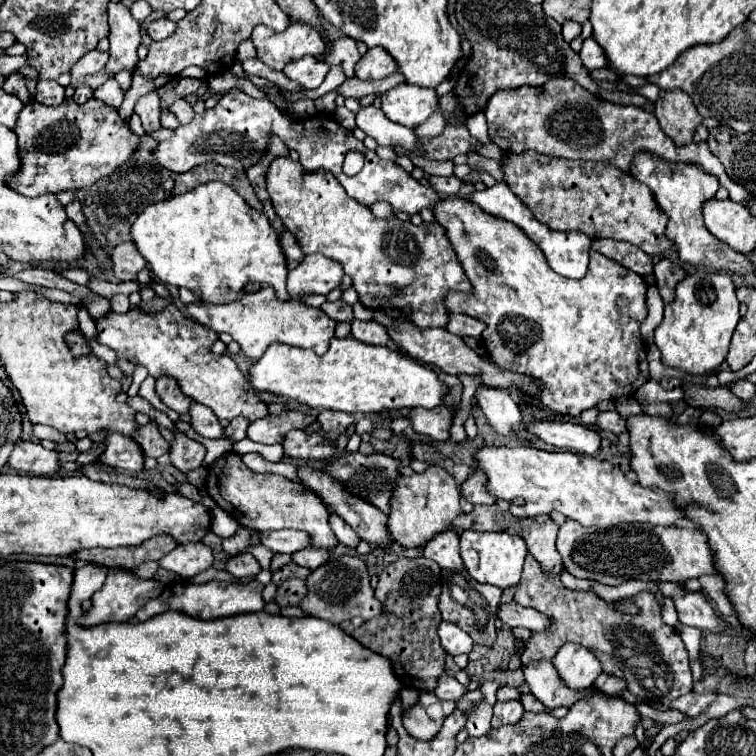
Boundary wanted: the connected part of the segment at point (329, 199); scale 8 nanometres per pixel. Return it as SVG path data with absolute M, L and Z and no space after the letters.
M278 157L270 163L266 185L276 215L284 227L296 235L302 251L306 255L322 253L340 261L344 273L352 277L362 305L374 311L380 311L388 303L400 309L408 305L412 307L412 321L418 327L444 327L448 319L444 291L472 291L438 223L422 223L416 227L396 217L378 219L368 207L350 199L334 175L324 169L304 171L302 165L290 157Z

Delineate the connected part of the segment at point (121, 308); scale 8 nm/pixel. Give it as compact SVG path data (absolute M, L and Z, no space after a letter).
M116 294L110 299L111 309L117 313L126 313L131 308L129 297L125 294Z

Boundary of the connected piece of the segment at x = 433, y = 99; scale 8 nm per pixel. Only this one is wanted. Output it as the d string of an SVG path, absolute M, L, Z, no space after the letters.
M404 83L382 95L382 111L386 113L386 117L408 127L416 127L420 123L416 115L422 115L422 123L424 123L438 103L442 105L446 123L460 123L460 125L466 123L466 119L456 119L456 115L452 115L452 111L456 111L456 99L452 99L452 93L444 97L436 97L434 89L422 89Z

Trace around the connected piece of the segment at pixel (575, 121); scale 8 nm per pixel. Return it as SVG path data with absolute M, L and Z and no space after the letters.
M550 79L538 87L518 87L508 91L498 91L488 101L484 109L488 121L488 137L502 151L538 151L542 155L566 157L566 159L590 159L590 161L608 161L614 163L622 171L630 171L632 157L638 151L650 151L666 161L684 161L684 163L700 163L708 173L716 173L722 187L730 191L730 199L736 203L750 201L750 195L744 187L732 183L728 175L724 175L724 167L710 153L708 143L688 143L676 145L658 125L658 119L640 109L640 107L624 107L608 101L600 101L584 87L580 87L572 79Z

